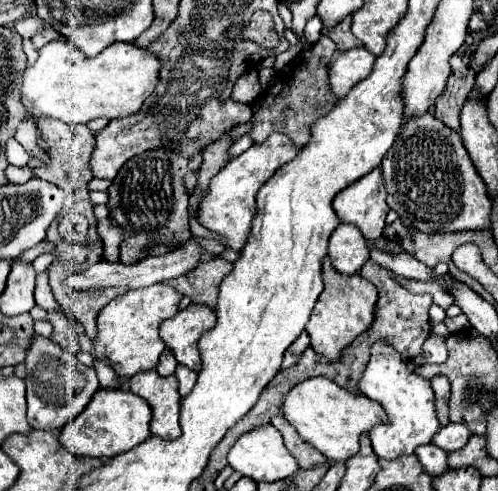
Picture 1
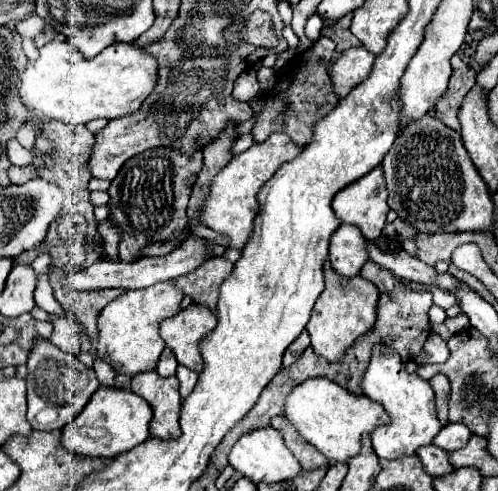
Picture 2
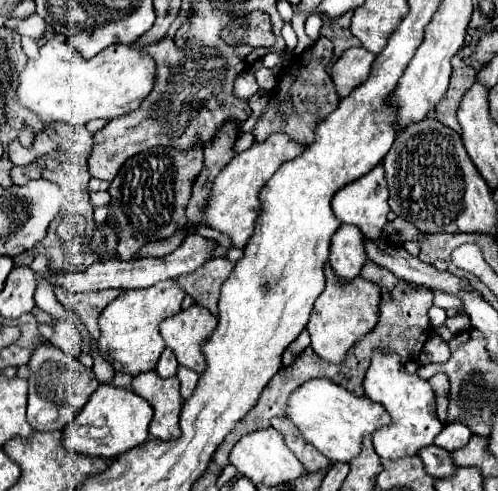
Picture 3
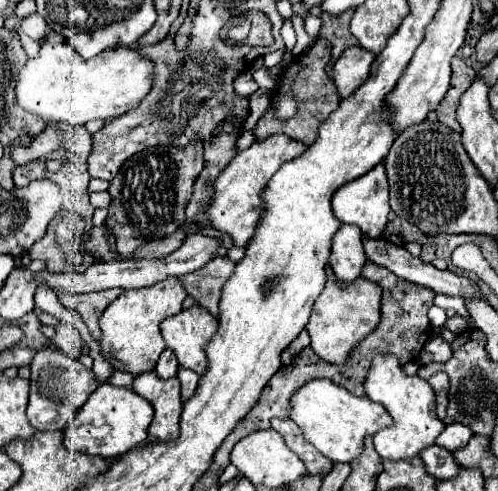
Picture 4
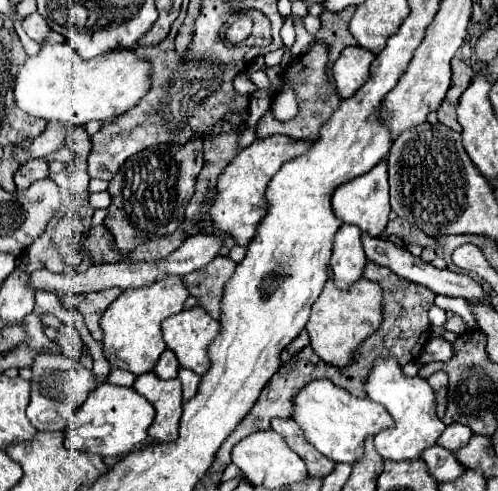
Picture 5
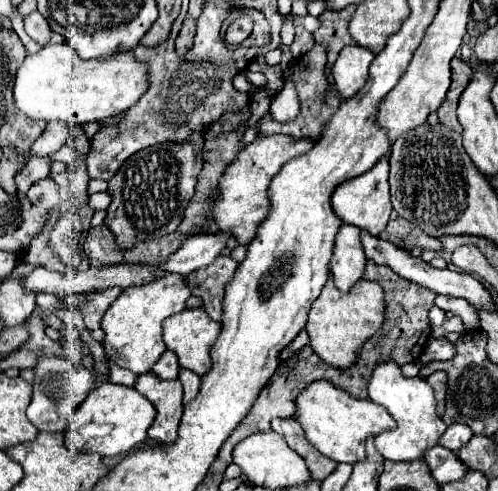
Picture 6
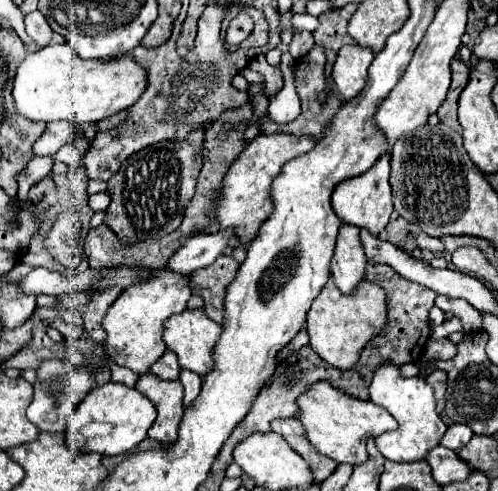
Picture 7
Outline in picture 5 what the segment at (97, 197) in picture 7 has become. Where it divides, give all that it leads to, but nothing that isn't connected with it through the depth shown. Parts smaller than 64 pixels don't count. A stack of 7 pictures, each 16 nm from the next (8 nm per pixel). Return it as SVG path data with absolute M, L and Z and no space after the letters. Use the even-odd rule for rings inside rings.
M98 192L98 194L90 194L90 206L94 210L100 210L100 208L108 208L110 204L110 194L108 192Z

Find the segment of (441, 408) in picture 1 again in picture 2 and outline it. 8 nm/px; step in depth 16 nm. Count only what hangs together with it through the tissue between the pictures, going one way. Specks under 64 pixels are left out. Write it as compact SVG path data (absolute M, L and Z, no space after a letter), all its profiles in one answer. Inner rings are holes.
M436 374L434 378L430 378L430 386L436 392L436 412L438 412L438 420L442 424L446 424L448 418L448 396L450 396L450 382L444 374Z

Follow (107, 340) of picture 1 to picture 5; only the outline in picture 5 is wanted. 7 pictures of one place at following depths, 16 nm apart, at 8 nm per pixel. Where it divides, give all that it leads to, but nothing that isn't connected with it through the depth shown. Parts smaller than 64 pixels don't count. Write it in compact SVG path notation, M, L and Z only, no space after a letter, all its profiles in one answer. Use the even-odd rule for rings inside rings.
M168 276L168 280L156 280L156 284L148 284L148 288L128 288L124 290L104 312L100 320L100 328L104 330L104 356L110 364L118 368L130 370L136 376L150 372L160 354L166 350L162 340L162 320L172 314L184 310L184 302L190 296L188 288L180 276Z

